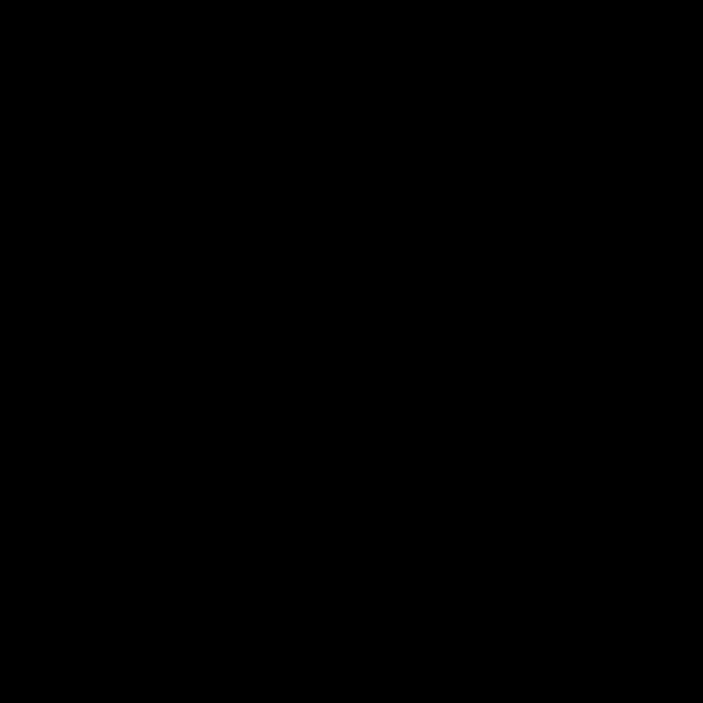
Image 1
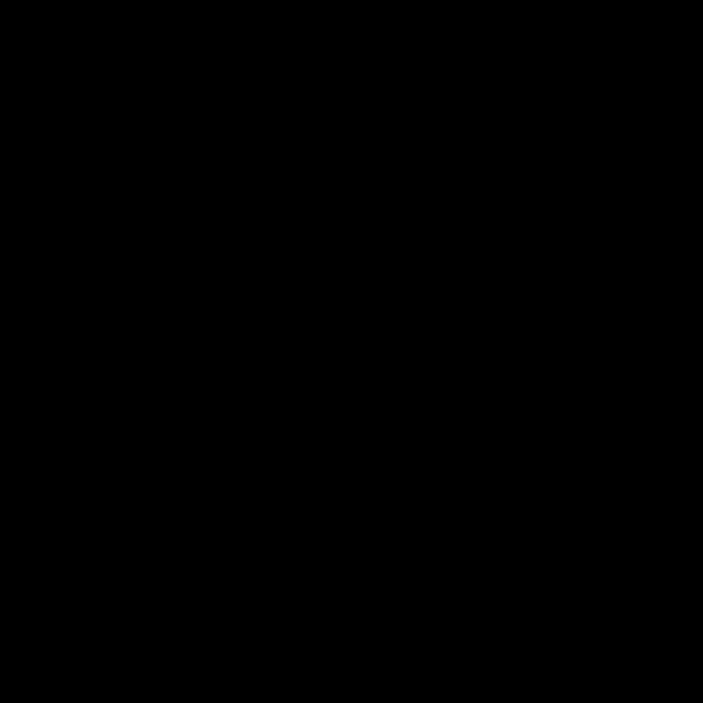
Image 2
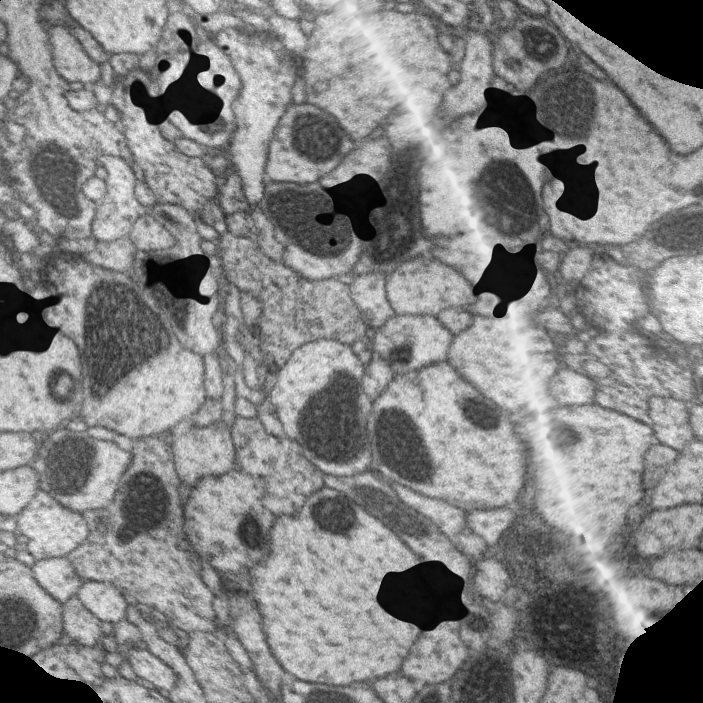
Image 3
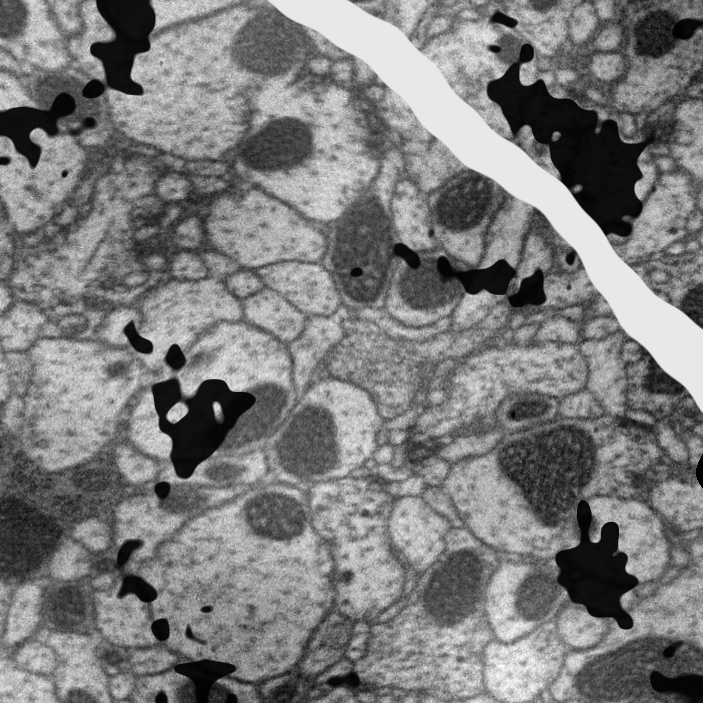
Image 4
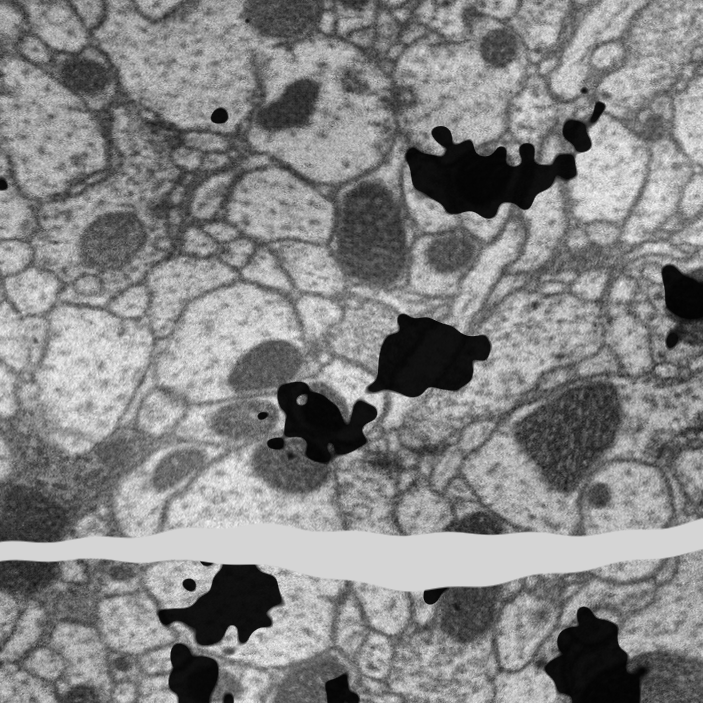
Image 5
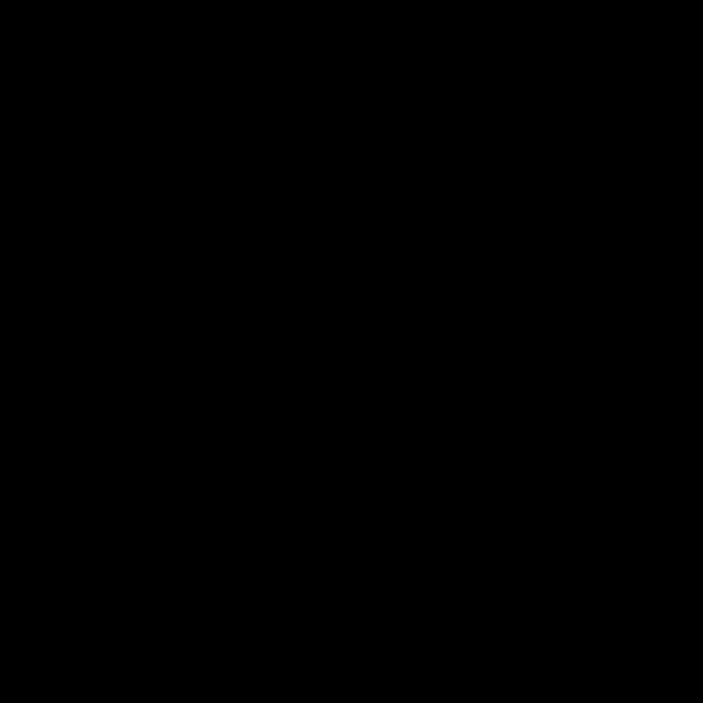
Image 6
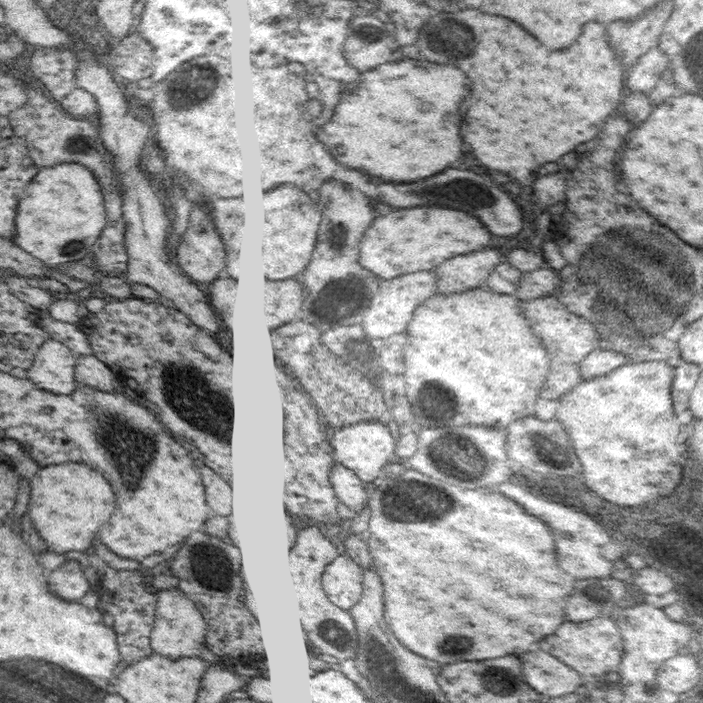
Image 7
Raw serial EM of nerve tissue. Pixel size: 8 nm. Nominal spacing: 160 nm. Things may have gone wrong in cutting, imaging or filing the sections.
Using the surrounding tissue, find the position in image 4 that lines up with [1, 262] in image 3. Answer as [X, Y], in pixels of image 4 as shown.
[681, 466]

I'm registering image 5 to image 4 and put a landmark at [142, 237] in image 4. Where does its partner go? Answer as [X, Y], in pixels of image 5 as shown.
[150, 202]

